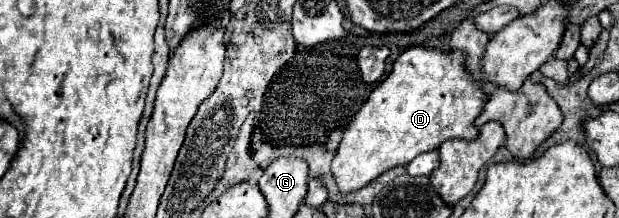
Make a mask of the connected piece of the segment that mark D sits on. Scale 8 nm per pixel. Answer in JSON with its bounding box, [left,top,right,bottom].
[332,46,486,194]

